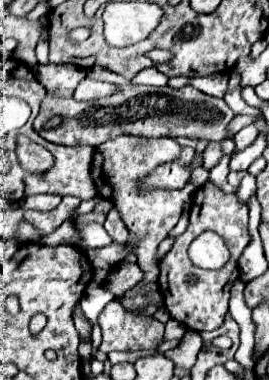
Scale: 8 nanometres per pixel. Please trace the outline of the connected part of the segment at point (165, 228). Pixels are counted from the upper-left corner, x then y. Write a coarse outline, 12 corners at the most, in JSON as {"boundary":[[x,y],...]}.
{"boundary":[[119,136],[97,146],[91,178],[127,222],[145,278],[195,186],[139,190],[179,156],[173,138]]}

